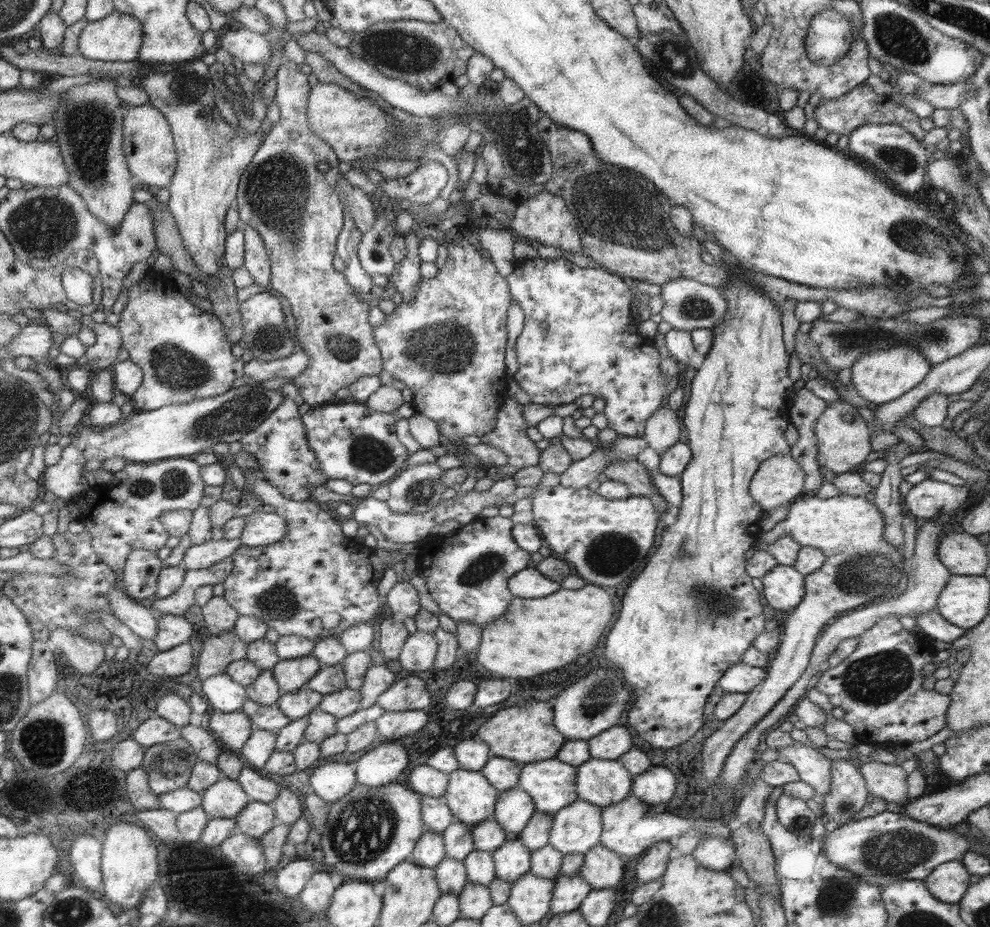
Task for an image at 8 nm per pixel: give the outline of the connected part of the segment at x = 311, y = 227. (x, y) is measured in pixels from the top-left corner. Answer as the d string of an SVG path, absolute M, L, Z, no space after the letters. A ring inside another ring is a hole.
M283 60L283 62L277 66L274 78L276 80L274 100L280 110L279 119L271 126L267 136L263 139L263 141L261 141L259 147L257 147L257 151L255 151L252 161L241 173L240 181L237 186L237 194L235 194L235 206L238 212L239 228L249 225L251 228L255 229L259 235L261 235L263 247L265 247L265 252L267 252L270 259L269 286L271 286L271 292L277 296L282 295L285 299L287 299L287 301L289 301L289 305L291 305L291 313L296 321L296 329L294 330L293 335L297 341L297 348L307 351L307 355L309 355L309 362L307 362L307 366L305 366L305 368L303 368L303 370L301 370L301 372L299 372L299 374L297 374L291 382L295 385L304 403L313 408L314 406L324 405L333 395L335 395L335 391L339 390L339 388L343 388L343 386L348 387L352 382L355 382L363 376L375 376L379 374L382 369L382 358L380 357L380 350L373 341L372 327L368 322L368 311L370 310L369 304L361 302L361 300L357 298L357 295L359 294L356 291L353 291L353 288L347 284L342 272L336 272L332 268L332 260L336 255L336 238L343 224L343 209L341 209L342 204L338 198L337 192L335 192L335 183L337 183L337 179L339 179L341 172L339 172L339 169L337 168L339 160L335 156L332 148L325 144L321 138L315 136L315 134L311 132L311 128L309 128L309 120L307 120L307 95L309 95L309 89L311 88L307 83L307 76L305 74L301 74L300 66L295 64L295 62L291 62L291 60ZM317 162L325 162L325 164L329 166L327 171L319 172L319 170L317 170Z

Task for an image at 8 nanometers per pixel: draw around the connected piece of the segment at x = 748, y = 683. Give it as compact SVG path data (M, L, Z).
M735 662L723 672L723 676L716 682L724 693L748 693L756 684L759 684L766 675L766 668L749 666L745 662Z

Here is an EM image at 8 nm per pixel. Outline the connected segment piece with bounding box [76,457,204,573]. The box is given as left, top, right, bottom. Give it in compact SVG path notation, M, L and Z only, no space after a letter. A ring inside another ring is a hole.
M188 457L161 459L147 463L126 462L121 470L112 475L111 481L97 486L95 499L87 498L82 494L80 498L85 500L85 507L81 509L76 520L83 524L84 530L91 536L90 546L95 554L99 555L101 562L120 573L127 554L133 550L144 549L156 554L159 549L165 547L169 534L161 524L161 514L167 510L195 510L200 506L204 484L200 476L200 466Z

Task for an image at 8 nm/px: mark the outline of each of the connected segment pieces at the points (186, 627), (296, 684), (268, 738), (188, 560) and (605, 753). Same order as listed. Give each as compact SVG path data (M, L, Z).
M161 614L156 618L155 646L159 651L169 650L173 646L187 642L192 632L191 624L183 616Z
M313 654L299 656L293 660L281 660L272 668L273 678L281 692L293 692L305 686L311 676L317 674L321 664Z
M252 729L239 754L253 770L264 769L265 762L275 751L275 735L276 732L271 730Z
M240 537L231 540L209 539L199 545L191 545L185 550L181 564L186 570L209 568L222 558L231 556L241 545Z
M625 725L611 726L587 741L590 757L600 760L618 760L632 748L631 734Z

